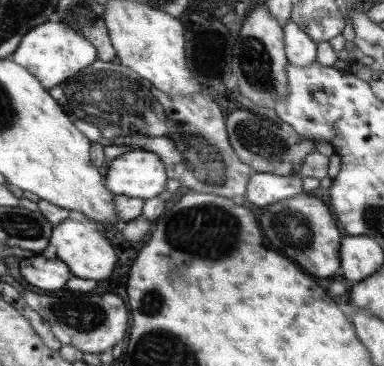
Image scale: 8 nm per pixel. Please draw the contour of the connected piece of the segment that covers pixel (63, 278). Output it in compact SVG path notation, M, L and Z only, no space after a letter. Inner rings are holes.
M42 254L20 259L20 271L30 285L46 291L58 291L70 279L66 263L62 263L58 257L47 259Z

